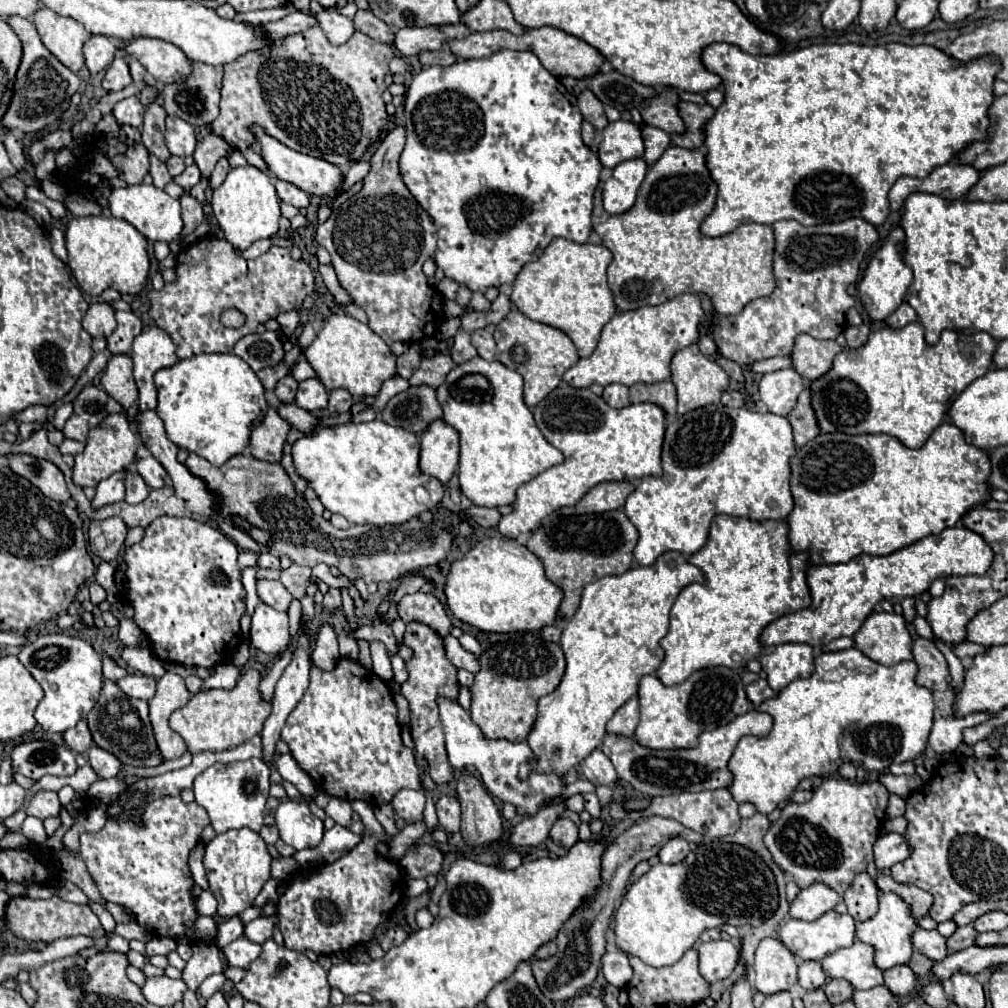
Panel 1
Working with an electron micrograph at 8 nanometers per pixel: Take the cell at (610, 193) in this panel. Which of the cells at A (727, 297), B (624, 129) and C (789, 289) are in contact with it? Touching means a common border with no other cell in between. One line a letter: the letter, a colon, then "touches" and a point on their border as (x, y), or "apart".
A: touches (635, 198)
B: touches (627, 160)
C: apart

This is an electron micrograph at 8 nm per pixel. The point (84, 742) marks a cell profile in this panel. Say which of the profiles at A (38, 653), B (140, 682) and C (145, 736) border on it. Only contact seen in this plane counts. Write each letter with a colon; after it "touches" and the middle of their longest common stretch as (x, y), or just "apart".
A: touches (74, 725)
B: apart
C: touches (90, 730)

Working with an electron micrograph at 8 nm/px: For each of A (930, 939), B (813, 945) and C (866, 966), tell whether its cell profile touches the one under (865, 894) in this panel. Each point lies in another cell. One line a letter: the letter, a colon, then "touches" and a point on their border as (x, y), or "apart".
A: apart
B: touches (852, 916)
C: apart

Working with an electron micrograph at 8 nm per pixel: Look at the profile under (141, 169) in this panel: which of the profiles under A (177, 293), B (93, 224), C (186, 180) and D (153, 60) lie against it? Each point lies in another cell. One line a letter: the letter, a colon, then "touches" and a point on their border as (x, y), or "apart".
A: apart
B: apart
C: apart
D: apart

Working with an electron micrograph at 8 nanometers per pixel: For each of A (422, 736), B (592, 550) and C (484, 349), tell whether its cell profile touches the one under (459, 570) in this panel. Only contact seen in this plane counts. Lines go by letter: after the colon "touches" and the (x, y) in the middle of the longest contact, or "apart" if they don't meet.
A: apart
B: touches (547, 577)
C: apart

